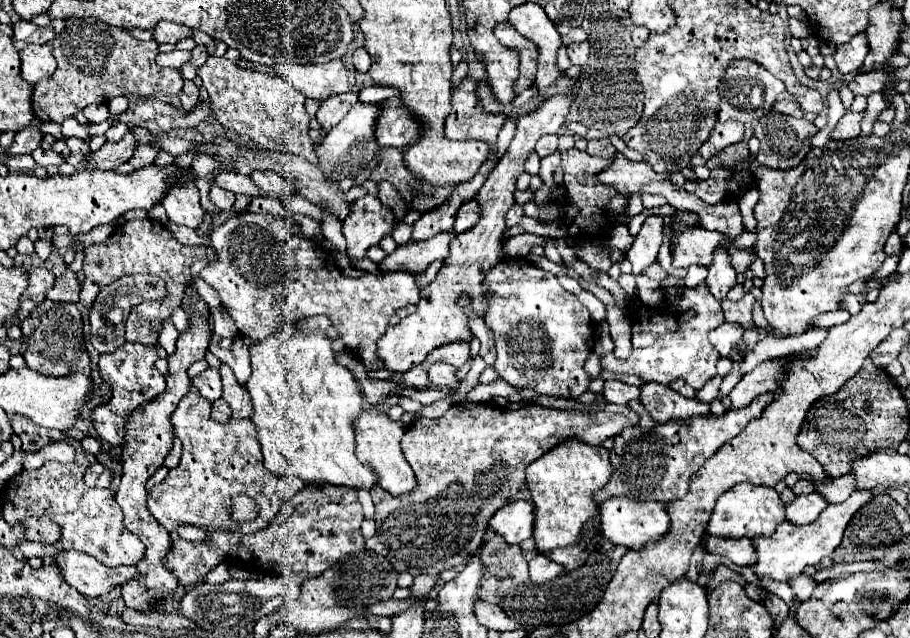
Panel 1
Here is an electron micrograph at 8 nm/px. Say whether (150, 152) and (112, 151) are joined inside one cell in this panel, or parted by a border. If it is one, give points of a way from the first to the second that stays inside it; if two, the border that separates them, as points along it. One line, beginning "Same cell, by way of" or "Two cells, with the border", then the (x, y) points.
Two cells, with the border (116, 171), (116, 168), (118, 168), (120, 164), (123, 164), (126, 160), (129, 160), (131, 158), (131, 155), (134, 153), (134, 148), (137, 145)

